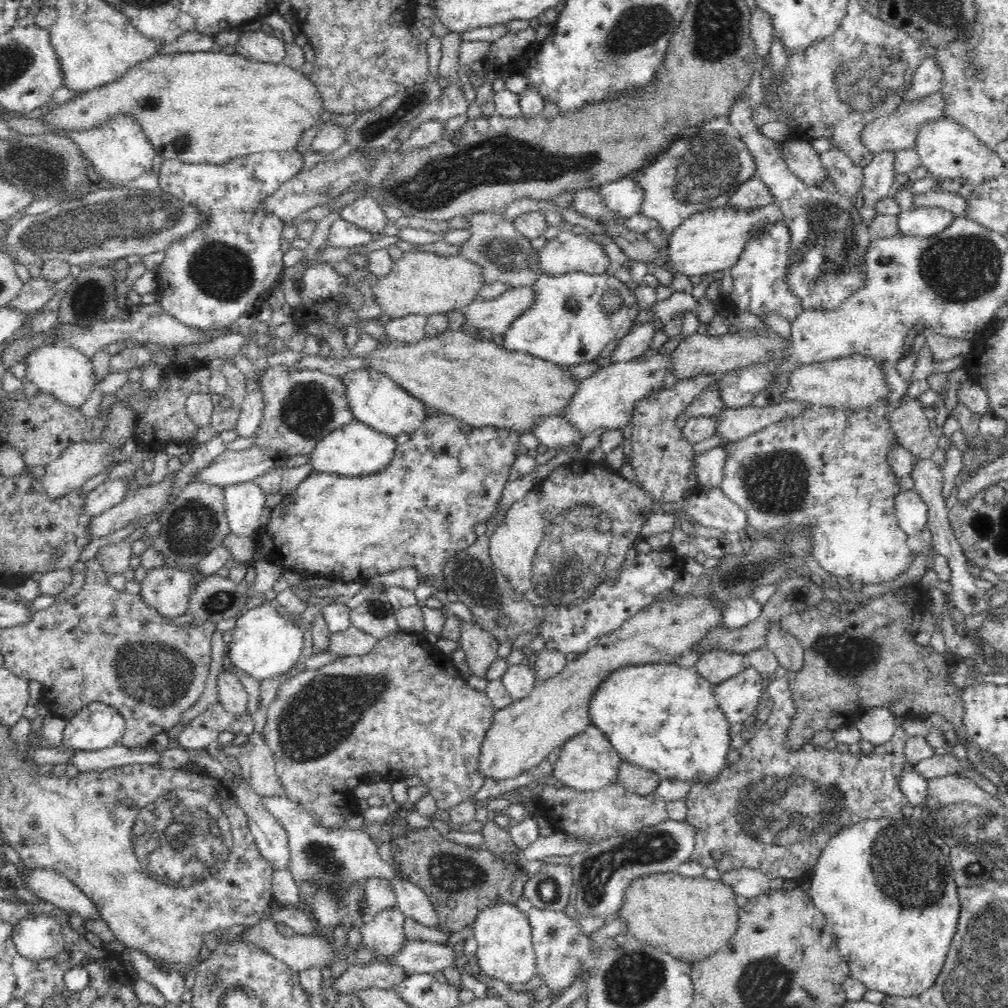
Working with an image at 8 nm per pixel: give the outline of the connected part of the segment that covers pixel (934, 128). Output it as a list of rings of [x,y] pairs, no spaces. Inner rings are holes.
[[[946,118],[930,123],[919,133],[915,147],[921,158],[921,166],[926,168],[929,175],[940,180],[962,180],[964,184],[978,188],[986,180],[1007,173],[1007,164],[1000,155],[954,119]]]

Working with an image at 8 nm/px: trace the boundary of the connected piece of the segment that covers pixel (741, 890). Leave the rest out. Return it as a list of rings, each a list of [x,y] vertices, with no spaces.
[[[740,868],[721,874],[721,881],[732,887],[738,896],[756,898],[770,890],[770,879],[762,872],[752,868]]]

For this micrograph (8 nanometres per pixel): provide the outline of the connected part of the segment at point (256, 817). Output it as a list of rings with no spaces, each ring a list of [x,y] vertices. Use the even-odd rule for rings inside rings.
[[[241,779],[232,783],[238,806],[246,813],[247,821],[255,844],[261,855],[275,870],[290,871],[290,847],[288,834],[280,825],[278,819],[272,816],[264,807],[262,797],[251,789],[251,786]]]

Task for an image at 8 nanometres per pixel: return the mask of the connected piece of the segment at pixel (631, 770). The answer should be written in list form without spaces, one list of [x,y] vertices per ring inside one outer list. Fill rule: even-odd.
[[[624,760],[620,763],[617,782],[629,791],[639,795],[654,793],[660,781],[661,778],[651,770]]]

